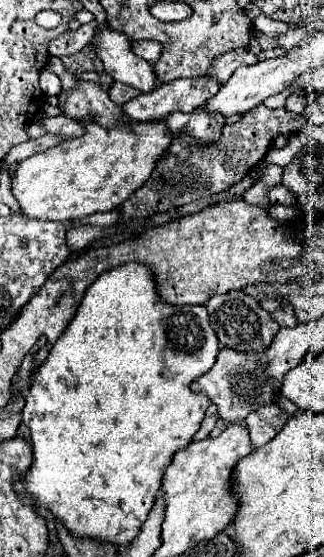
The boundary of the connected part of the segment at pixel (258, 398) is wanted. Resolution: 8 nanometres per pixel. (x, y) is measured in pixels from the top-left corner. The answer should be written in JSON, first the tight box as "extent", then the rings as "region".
{"extent":[192,349,274,425],"region":[[[222,349],[216,357],[214,367],[204,373],[192,385],[194,393],[206,393],[208,399],[218,407],[218,415],[228,423],[242,425],[246,415],[256,411],[262,405],[274,401],[274,391],[270,389],[270,381],[262,373],[262,365],[258,365],[256,353],[238,353],[232,349]]]}

